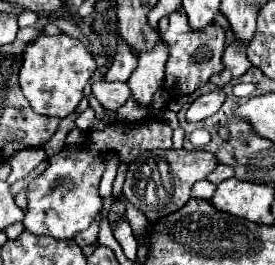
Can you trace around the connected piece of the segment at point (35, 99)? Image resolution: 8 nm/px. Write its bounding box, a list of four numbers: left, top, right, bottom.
[20,33,98,117]

